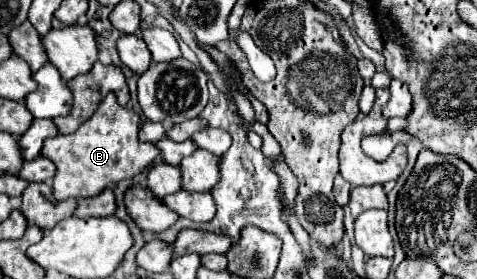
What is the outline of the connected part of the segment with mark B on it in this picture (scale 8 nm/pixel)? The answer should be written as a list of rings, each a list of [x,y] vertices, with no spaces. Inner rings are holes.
[[[108,94],[98,110],[92,114],[92,118],[86,120],[76,132],[60,134],[46,140],[42,156],[54,160],[58,168],[52,184],[56,200],[82,200],[98,196],[104,188],[114,186],[120,180],[134,178],[136,174],[146,170],[160,152],[156,144],[140,144],[138,130],[140,116],[134,110],[120,106],[114,94]]]

